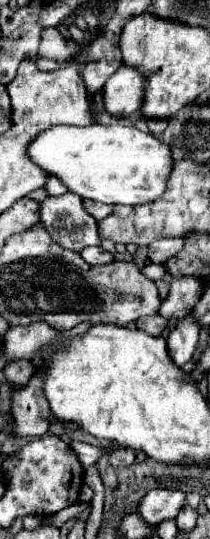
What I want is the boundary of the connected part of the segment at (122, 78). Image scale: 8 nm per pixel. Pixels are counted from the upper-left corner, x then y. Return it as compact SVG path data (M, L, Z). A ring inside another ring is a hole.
M122 64L104 86L104 108L114 116L128 116L140 110L144 88L146 76L138 68Z

